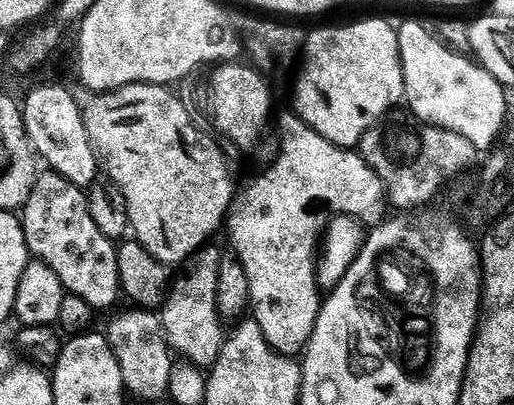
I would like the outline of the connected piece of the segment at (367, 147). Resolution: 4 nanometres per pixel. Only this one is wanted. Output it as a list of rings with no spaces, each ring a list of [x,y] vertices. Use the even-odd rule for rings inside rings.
[[[394,110],[374,122],[365,131],[359,145],[359,155],[365,164],[381,179],[385,185],[388,203],[393,203],[399,210],[409,210],[412,204],[425,206],[437,191],[446,187],[446,180],[451,173],[464,171],[476,165],[479,150],[463,134],[451,130],[433,128],[429,124],[414,122],[415,117],[408,110]],[[389,124],[405,124],[402,128],[393,128]]]

